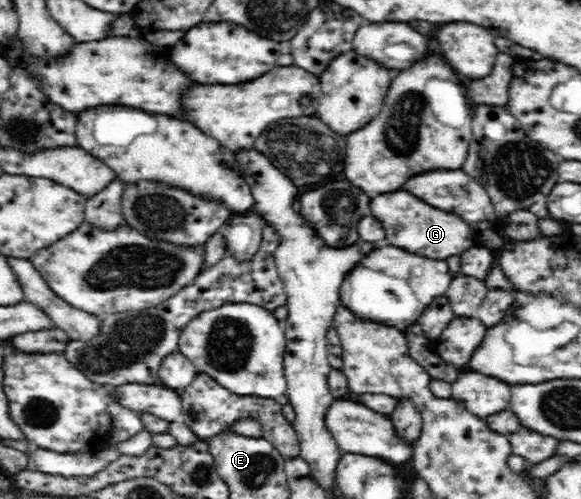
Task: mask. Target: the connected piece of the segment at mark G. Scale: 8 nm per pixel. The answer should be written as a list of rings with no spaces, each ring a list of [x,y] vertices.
[[[407,191],[377,195],[371,201],[371,215],[383,223],[385,235],[389,239],[387,243],[427,259],[446,261],[449,257],[460,255],[478,244],[478,230],[472,228],[465,220],[458,215],[427,205]]]

